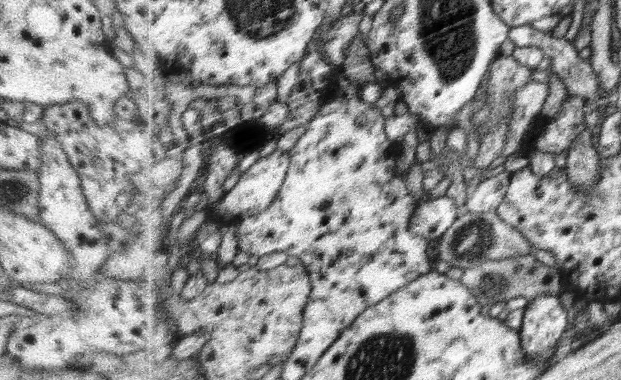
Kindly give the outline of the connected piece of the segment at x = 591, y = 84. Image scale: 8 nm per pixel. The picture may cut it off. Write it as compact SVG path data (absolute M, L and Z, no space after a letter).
M532 24L513 27L510 31L510 39L515 42L518 47L541 47L546 56L551 57L554 61L554 71L562 77L569 92L574 95L584 96L585 99L592 105L593 109L600 111L600 96L602 96L601 79L596 73L588 53L578 51L574 42L563 37L554 37L552 32L539 31L534 29Z

